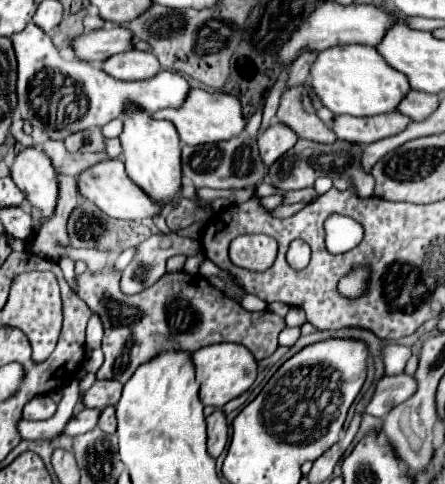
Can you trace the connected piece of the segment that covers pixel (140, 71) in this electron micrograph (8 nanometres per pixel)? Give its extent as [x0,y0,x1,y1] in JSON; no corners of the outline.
[102,50,162,80]

